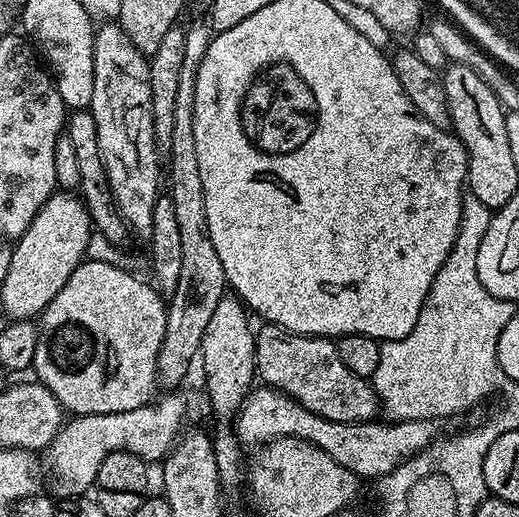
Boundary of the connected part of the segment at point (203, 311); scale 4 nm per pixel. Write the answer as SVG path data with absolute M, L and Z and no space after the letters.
M207 22L196 23L192 28L187 28L184 31L184 40L186 41L186 53L182 53L182 70L180 77L178 77L178 94L176 104L174 105L174 133L170 133L170 141L166 145L168 151L168 159L166 163L166 194L171 197L174 205L174 214L178 220L178 245L180 246L180 268L178 269L178 285L170 293L170 298L167 300L166 306L168 308L168 316L166 317L166 333L162 337L162 349L158 351L158 365L156 366L156 382L164 389L176 389L180 382L188 375L188 370L191 369L192 363L194 367L194 360L200 354L200 346L202 345L202 337L206 333L206 325L210 325L210 316L214 314L214 309L218 309L218 301L226 298L226 280L224 277L224 270L222 269L222 261L218 261L218 252L214 249L214 241L210 241L210 225L206 225L206 197L202 193L202 173L198 173L198 152L194 150L194 89L196 88L196 78L198 77L198 69L202 65L202 57L206 57L206 49L210 45L214 32Z

